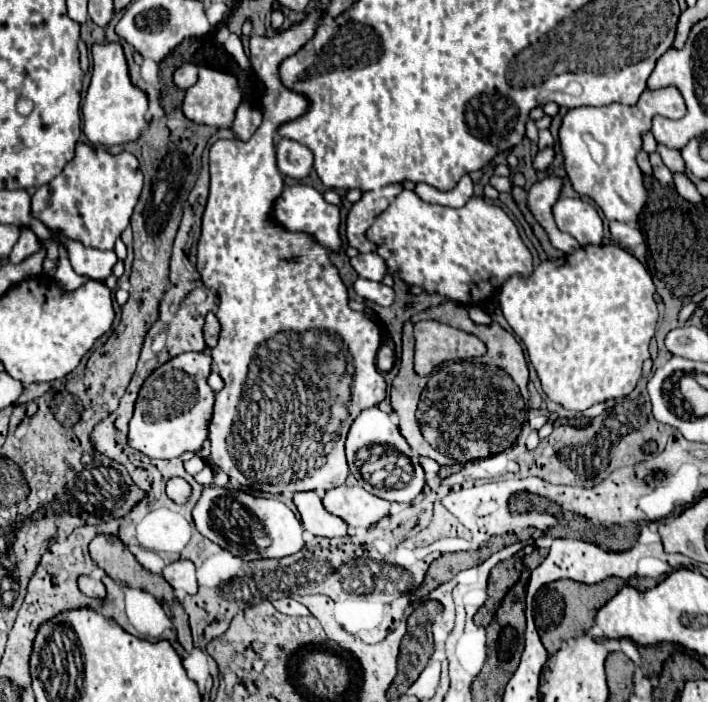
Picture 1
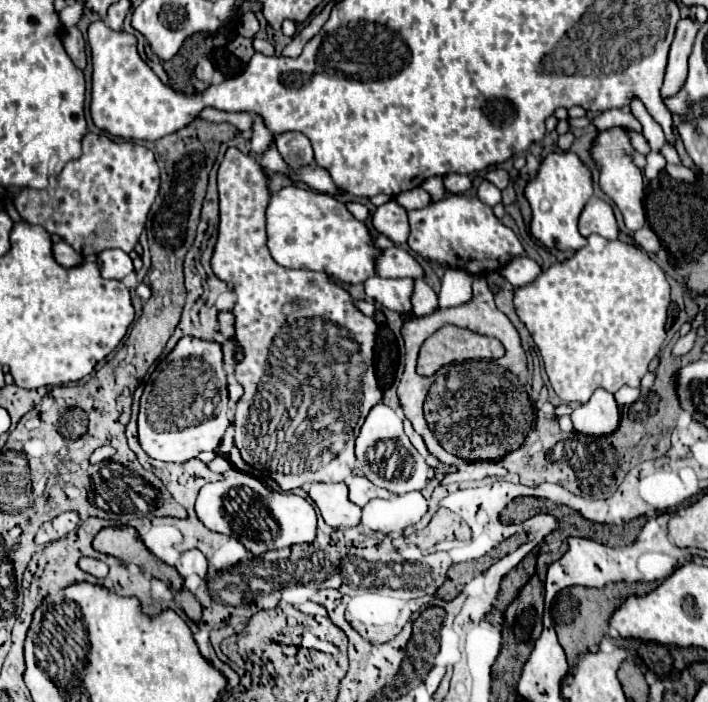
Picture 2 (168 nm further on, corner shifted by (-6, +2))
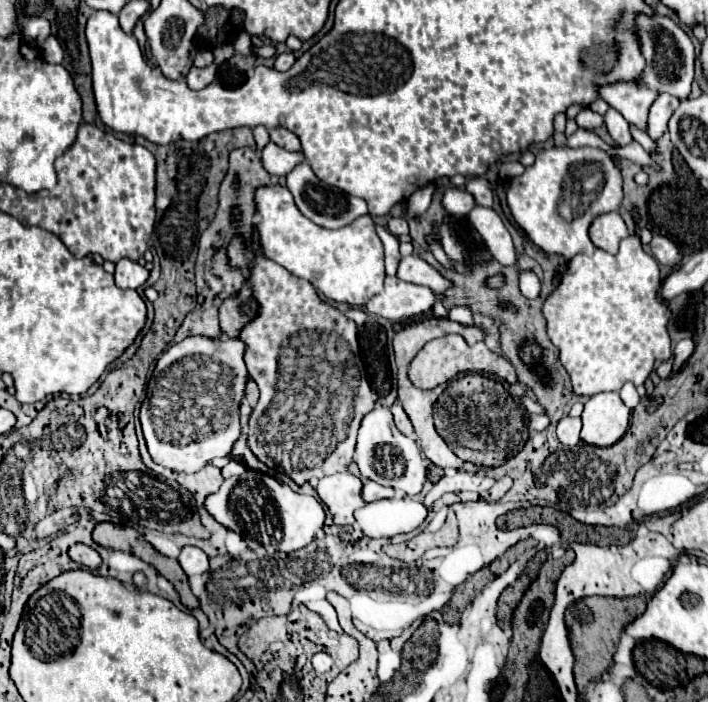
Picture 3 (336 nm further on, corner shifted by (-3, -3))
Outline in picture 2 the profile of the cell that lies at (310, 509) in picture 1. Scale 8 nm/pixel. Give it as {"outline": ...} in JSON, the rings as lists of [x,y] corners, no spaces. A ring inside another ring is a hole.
{"outline":[[[312,483],[310,497],[330,527],[352,527],[360,523],[360,507],[348,499],[346,483]]]}

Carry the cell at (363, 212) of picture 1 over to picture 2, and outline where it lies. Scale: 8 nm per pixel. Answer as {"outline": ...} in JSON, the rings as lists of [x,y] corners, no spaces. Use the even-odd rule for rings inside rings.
{"outline":[[[394,199],[374,211],[372,223],[374,223],[374,227],[376,227],[380,233],[388,235],[396,245],[406,243],[406,239],[408,239],[408,235],[410,235],[408,213],[406,213],[406,209],[402,209]]]}

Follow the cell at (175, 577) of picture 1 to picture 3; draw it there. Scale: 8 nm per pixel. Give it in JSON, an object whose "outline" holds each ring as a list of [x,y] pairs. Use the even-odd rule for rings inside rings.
{"outline":[[[185,546],[177,558],[177,562],[181,564],[181,568],[185,570],[187,576],[193,574],[203,574],[209,568],[209,558],[203,550],[195,548],[195,546]]]}

